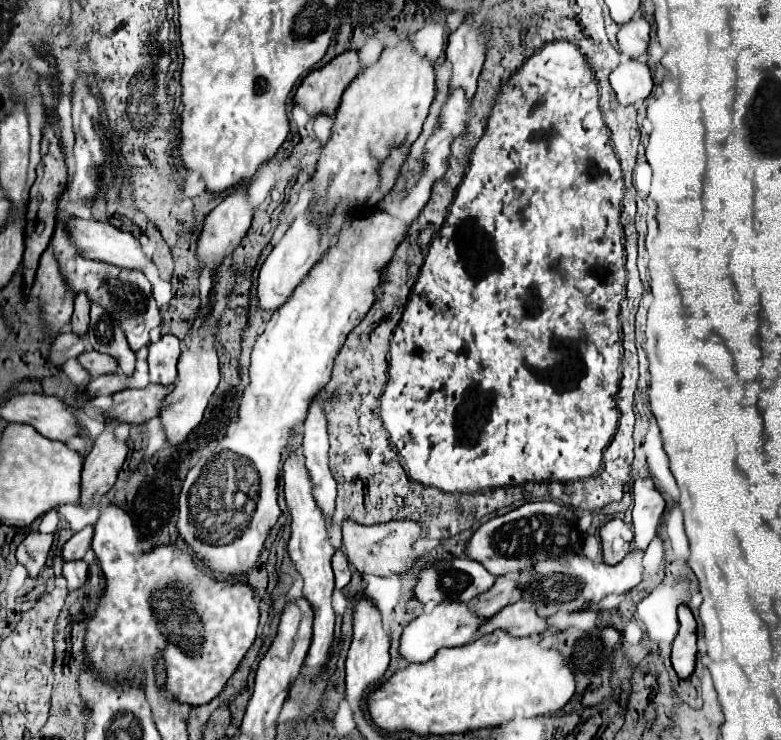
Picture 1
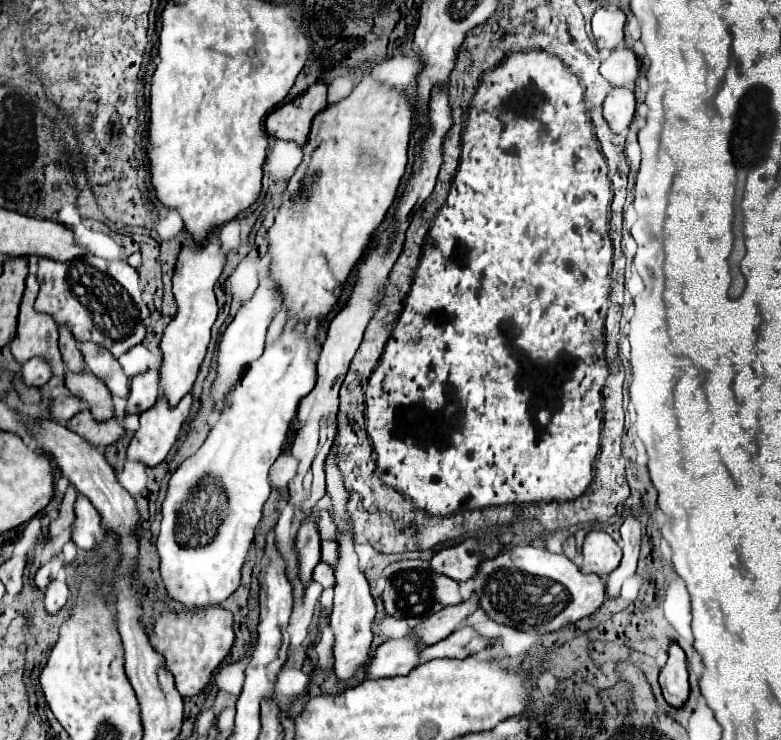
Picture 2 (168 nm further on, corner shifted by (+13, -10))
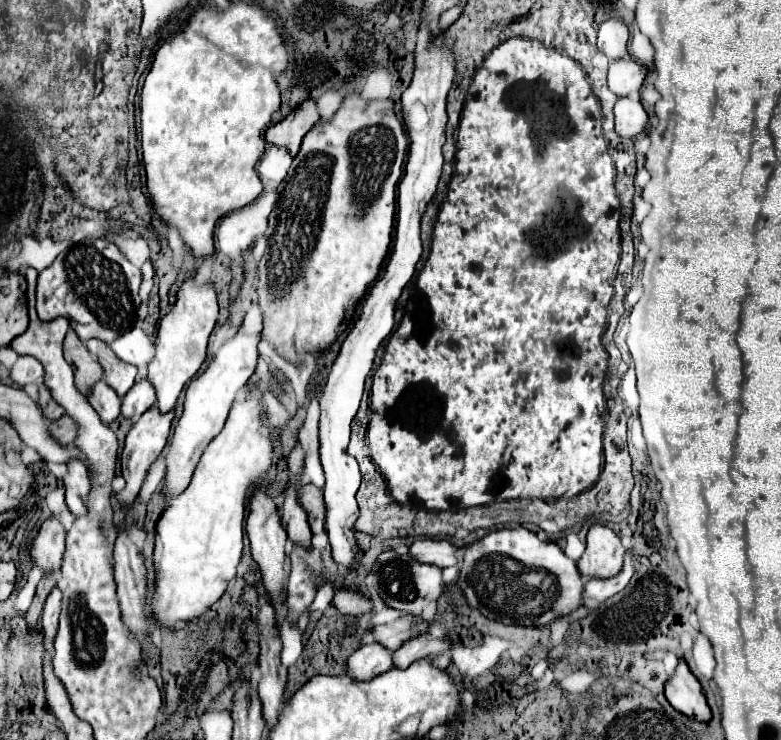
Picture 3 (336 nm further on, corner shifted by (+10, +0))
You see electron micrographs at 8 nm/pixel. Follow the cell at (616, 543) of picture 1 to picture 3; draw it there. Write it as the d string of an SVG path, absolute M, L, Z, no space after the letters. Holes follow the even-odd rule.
M595 523L587 533L587 549L577 561L577 567L585 577L613 577L623 567L623 555L625 547L615 531Z

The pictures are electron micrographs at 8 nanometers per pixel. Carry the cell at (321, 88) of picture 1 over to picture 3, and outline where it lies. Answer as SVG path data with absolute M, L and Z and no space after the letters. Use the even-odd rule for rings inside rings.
M305 99L299 107L291 109L289 115L271 125L265 133L267 141L273 145L283 145L291 151L291 155L295 157L303 137L307 135L307 131L319 121L319 111L317 111L317 103L313 99Z

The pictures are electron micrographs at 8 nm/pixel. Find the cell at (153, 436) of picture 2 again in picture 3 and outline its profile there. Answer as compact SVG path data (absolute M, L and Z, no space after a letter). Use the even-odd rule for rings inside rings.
M151 407L149 411L145 411L141 415L141 419L137 423L133 423L131 431L127 433L125 449L121 453L121 471L123 471L123 479L127 481L127 487L123 491L119 491L119 495L117 495L123 505L131 505L135 501L135 497L139 495L139 489L143 485L143 479L147 475L149 465L159 457L159 453L167 445L167 437L169 437L169 431L171 431L173 417L175 417L175 411L161 413L157 407Z

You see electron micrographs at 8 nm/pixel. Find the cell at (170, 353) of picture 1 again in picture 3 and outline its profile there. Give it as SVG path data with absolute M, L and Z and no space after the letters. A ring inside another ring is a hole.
M141 379L137 381L129 393L125 395L123 399L123 405L121 405L121 415L129 417L131 421L137 421L153 403L155 403L155 387L147 381L147 379Z

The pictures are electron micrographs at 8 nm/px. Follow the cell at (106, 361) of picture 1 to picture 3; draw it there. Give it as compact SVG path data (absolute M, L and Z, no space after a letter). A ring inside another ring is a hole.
M97 381L91 387L89 403L93 405L93 409L97 411L97 415L101 417L103 423L111 423L111 421L115 421L119 417L121 399L117 397L117 393L105 381Z

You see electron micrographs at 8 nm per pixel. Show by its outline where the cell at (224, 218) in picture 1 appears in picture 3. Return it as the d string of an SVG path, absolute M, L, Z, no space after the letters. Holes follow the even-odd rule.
M195 275L187 277L177 291L177 303L173 305L173 311L165 315L159 323L157 353L149 363L147 379L153 383L157 391L157 407L161 413L167 413L175 407L175 401L181 395L183 387L195 377L201 363L205 361L207 341L215 327L217 313L219 309L217 309L217 295L213 285L197 283Z

